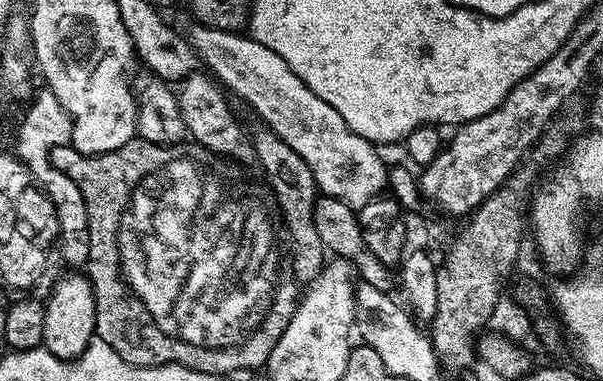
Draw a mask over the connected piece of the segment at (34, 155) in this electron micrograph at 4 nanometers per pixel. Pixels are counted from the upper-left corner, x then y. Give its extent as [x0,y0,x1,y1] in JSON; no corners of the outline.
[17,88,89,268]

